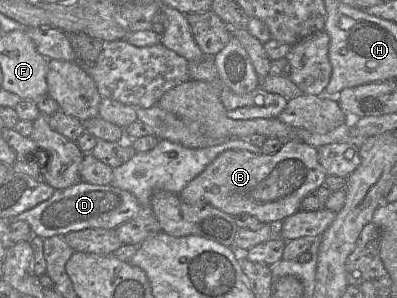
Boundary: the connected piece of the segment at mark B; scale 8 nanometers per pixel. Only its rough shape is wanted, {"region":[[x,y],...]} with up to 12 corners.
{"region":[[318,149],[226,150],[178,194],[282,221],[328,175]]}

